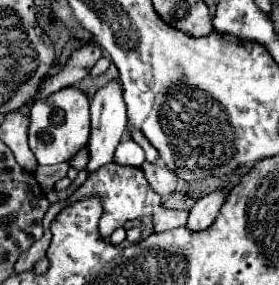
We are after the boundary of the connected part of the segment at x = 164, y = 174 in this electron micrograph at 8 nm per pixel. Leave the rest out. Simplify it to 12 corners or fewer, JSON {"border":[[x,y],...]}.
{"border":[[163,163],[141,165],[157,195],[177,189],[177,175]]}

